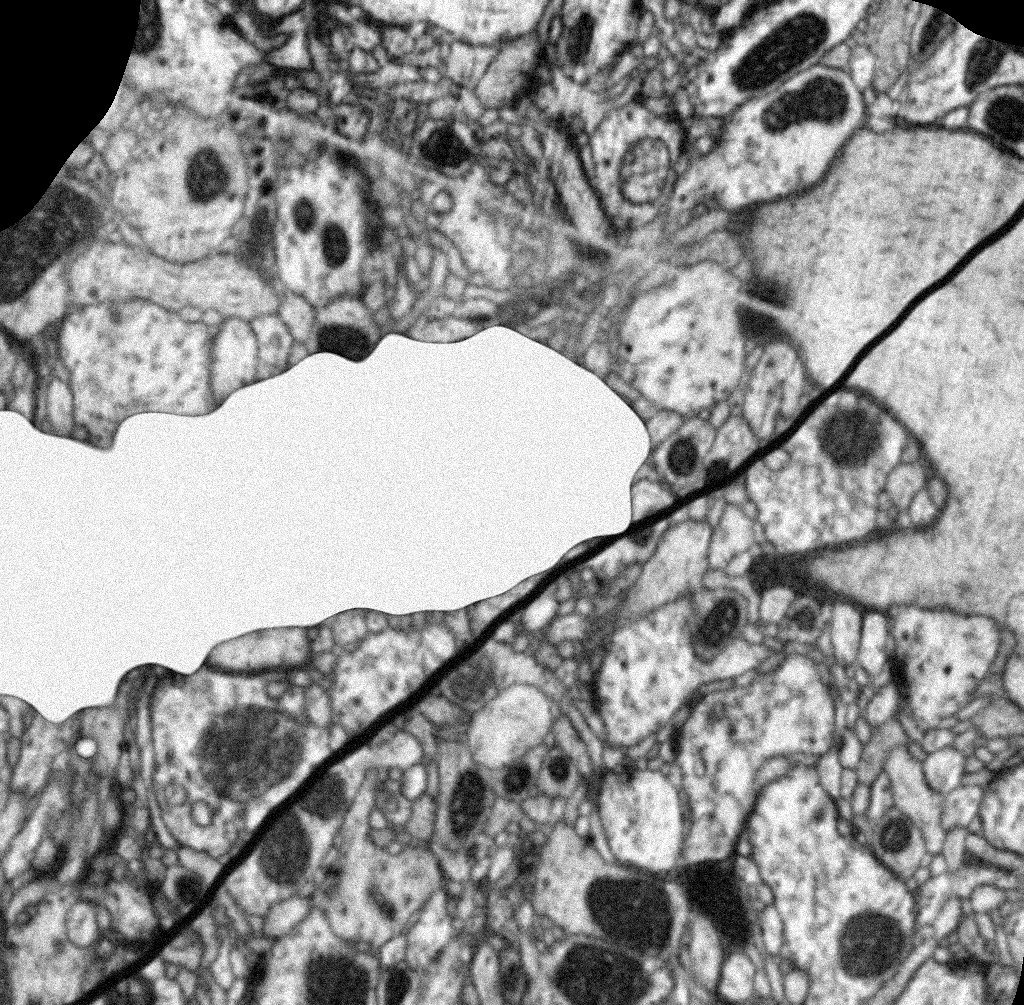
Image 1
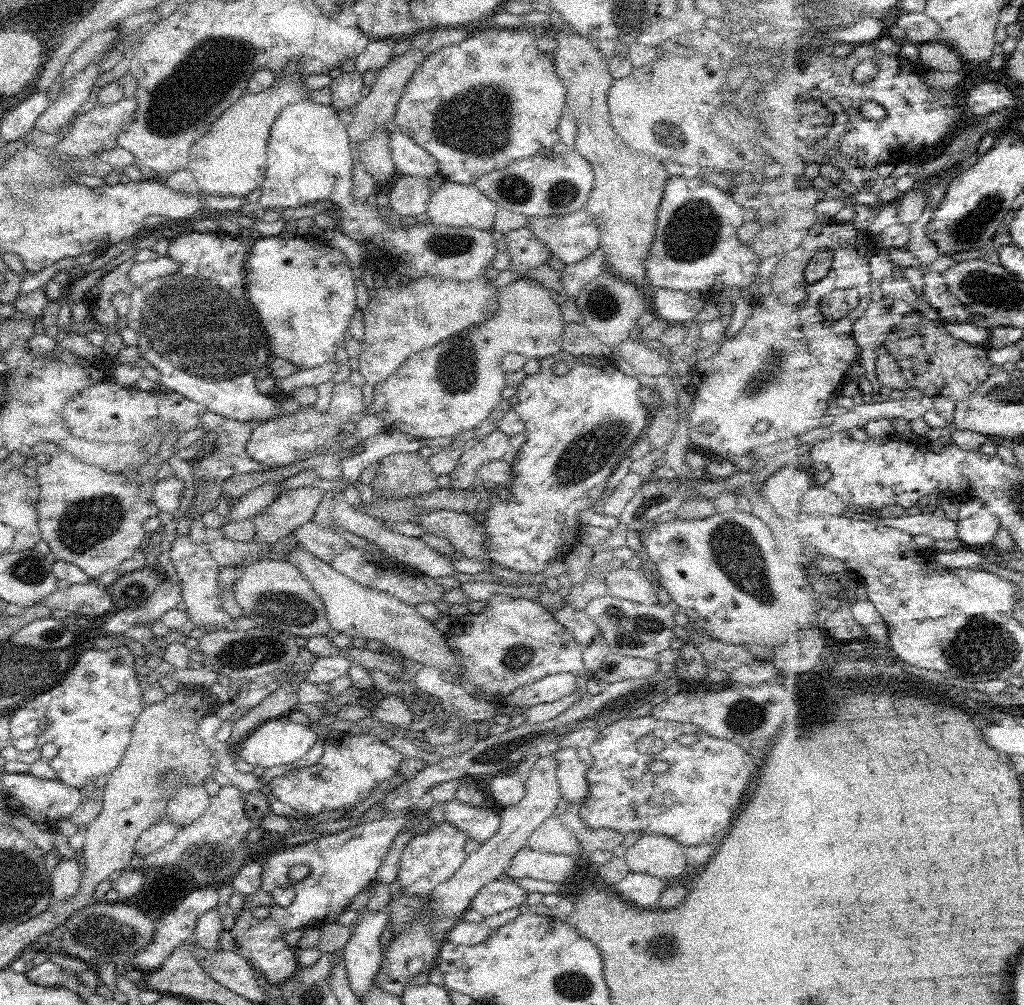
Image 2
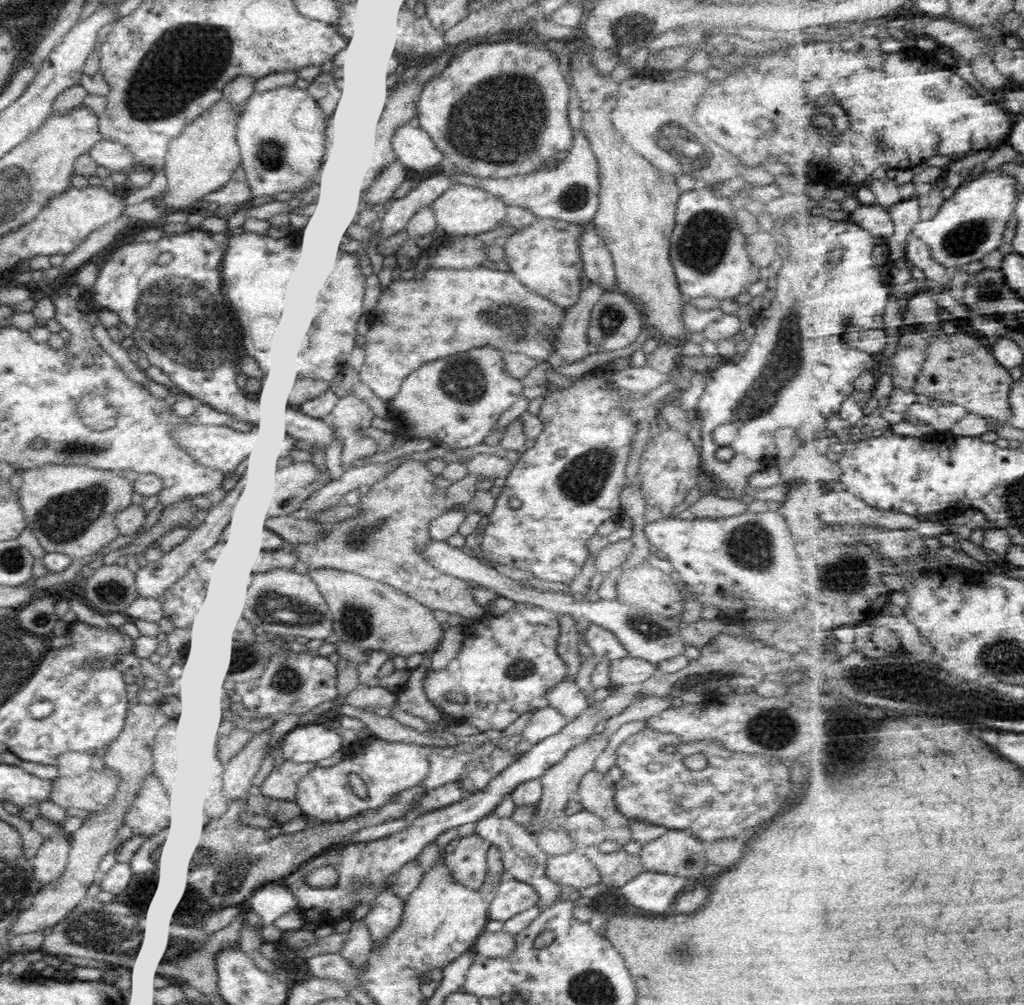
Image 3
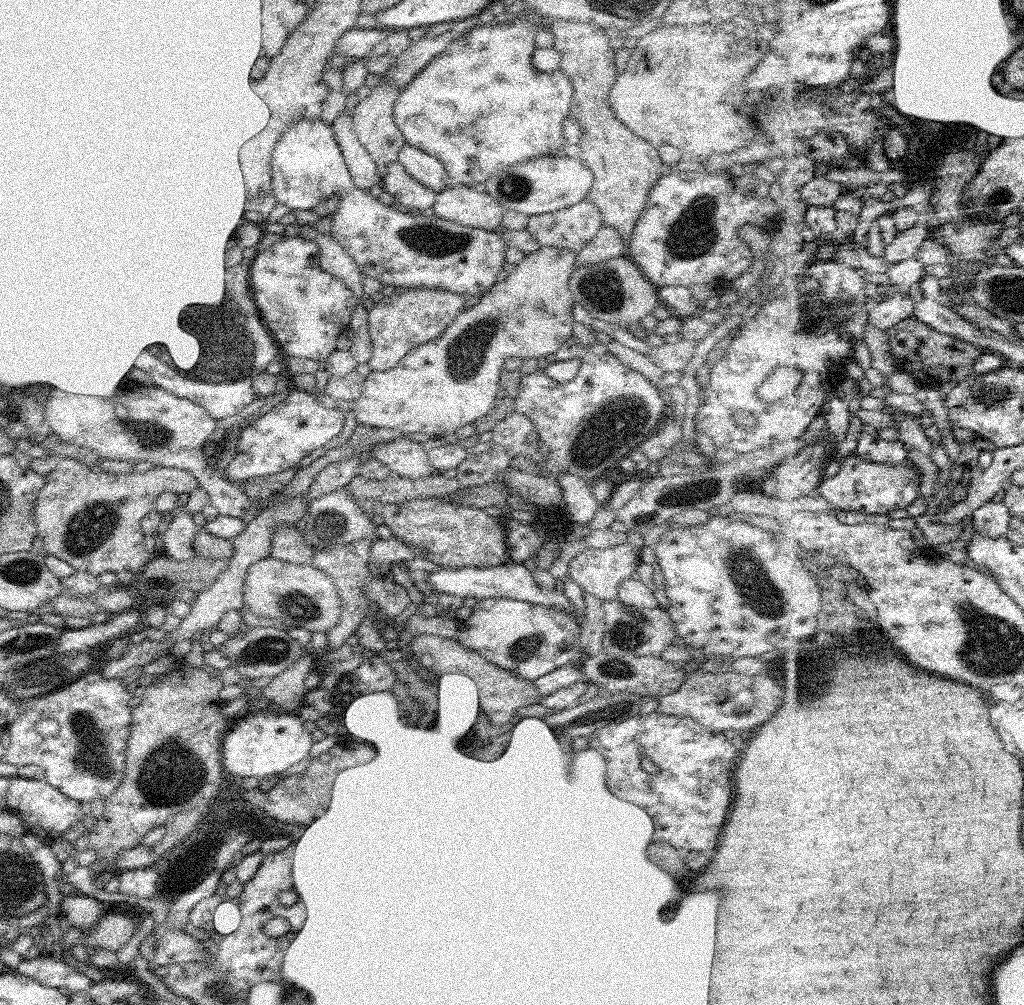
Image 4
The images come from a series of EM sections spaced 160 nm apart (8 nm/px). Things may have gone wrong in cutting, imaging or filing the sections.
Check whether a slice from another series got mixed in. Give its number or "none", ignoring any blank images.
none

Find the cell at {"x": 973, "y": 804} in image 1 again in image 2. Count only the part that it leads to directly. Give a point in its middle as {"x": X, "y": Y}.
{"x": 362, "y": 956}

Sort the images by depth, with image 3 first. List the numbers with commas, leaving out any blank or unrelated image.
3, 2, 4, 1

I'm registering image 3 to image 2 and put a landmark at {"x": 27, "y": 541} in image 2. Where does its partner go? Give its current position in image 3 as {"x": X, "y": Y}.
{"x": 8, "y": 536}

